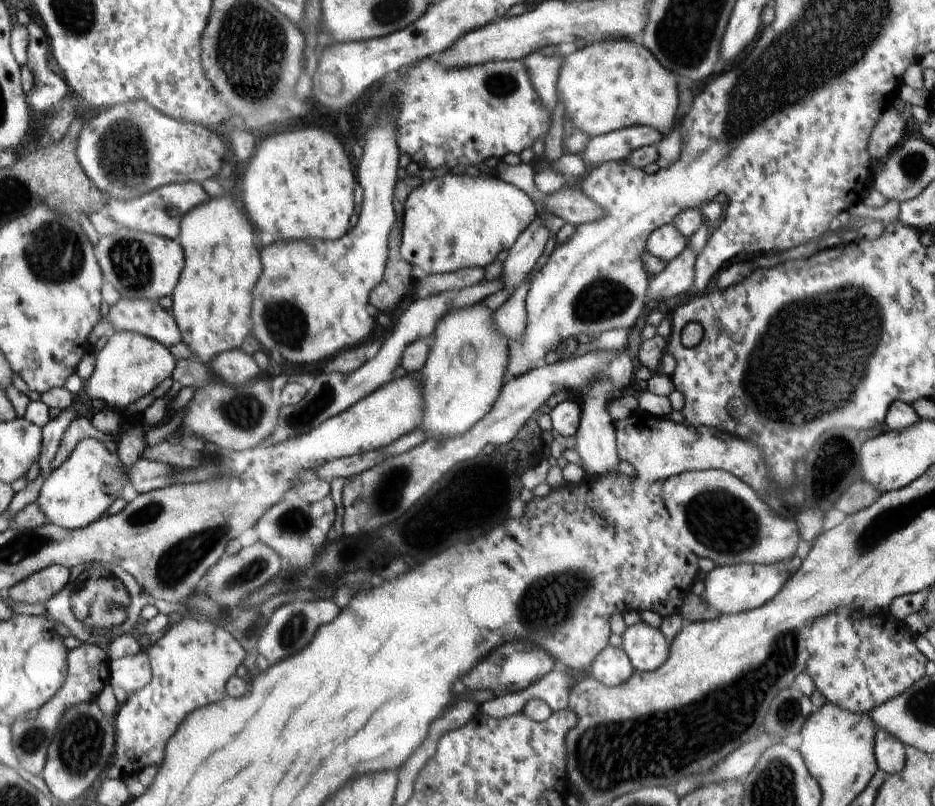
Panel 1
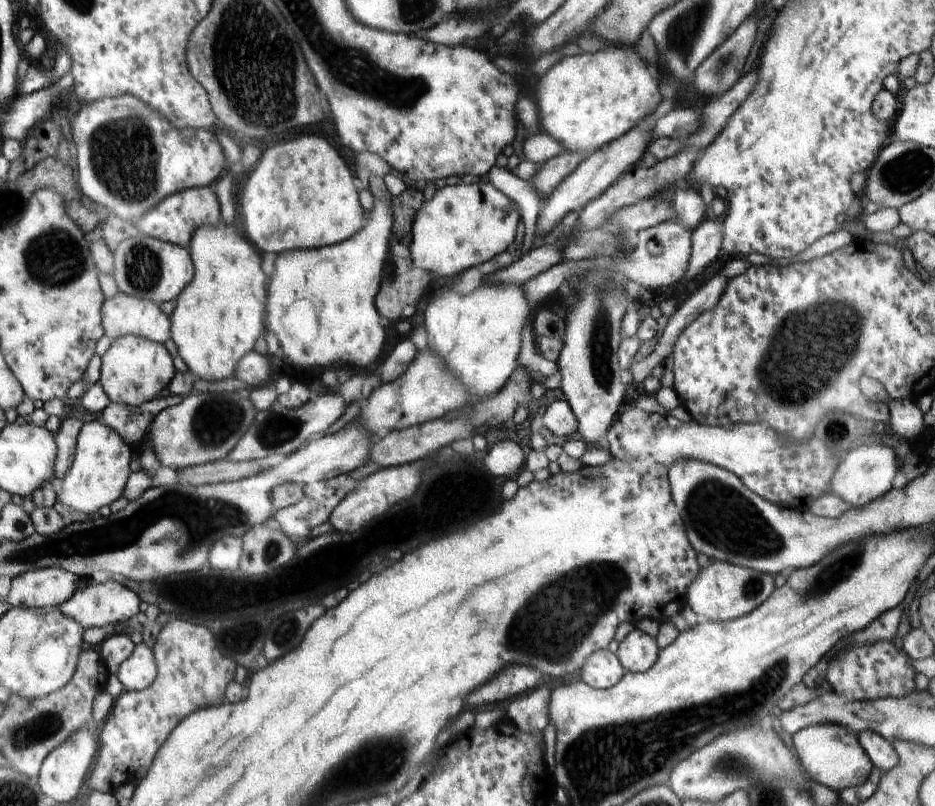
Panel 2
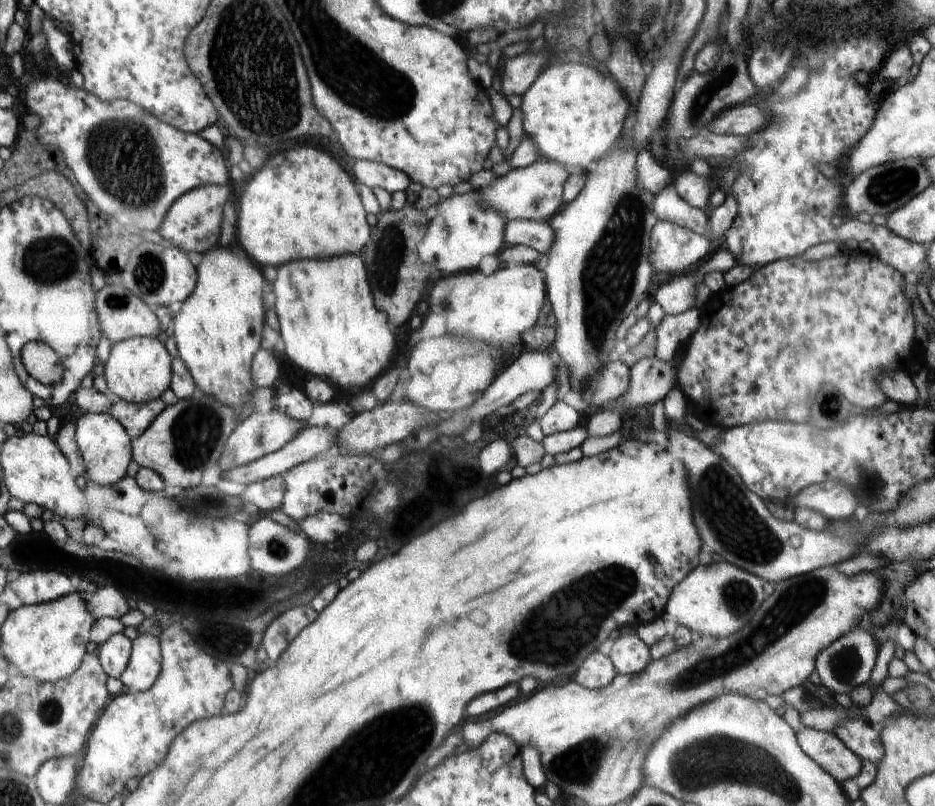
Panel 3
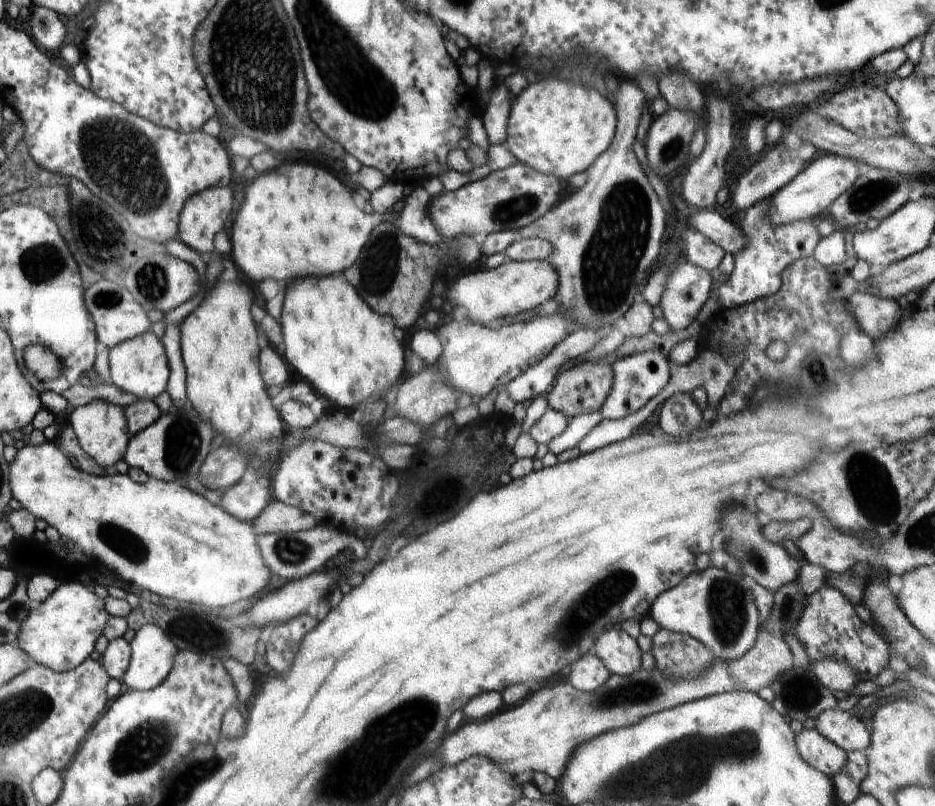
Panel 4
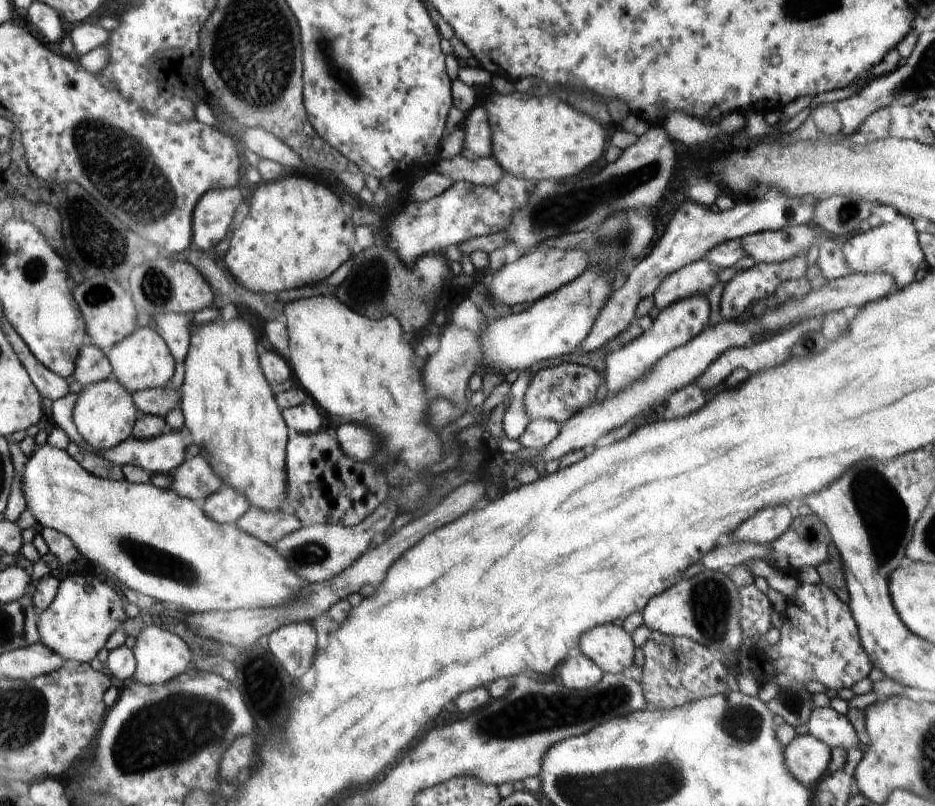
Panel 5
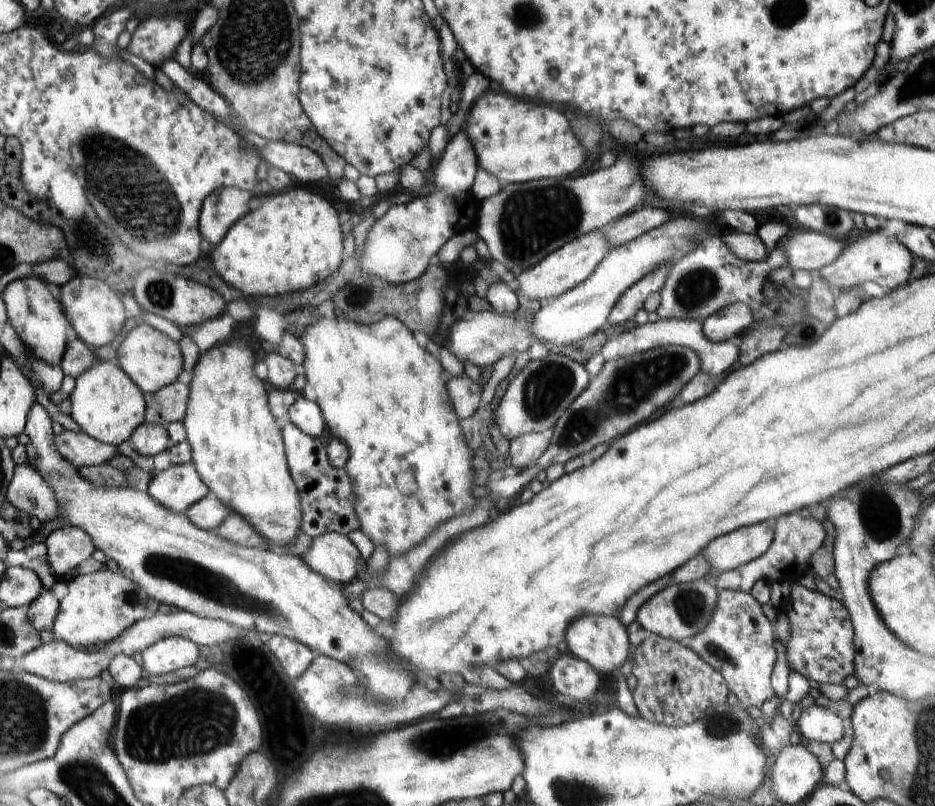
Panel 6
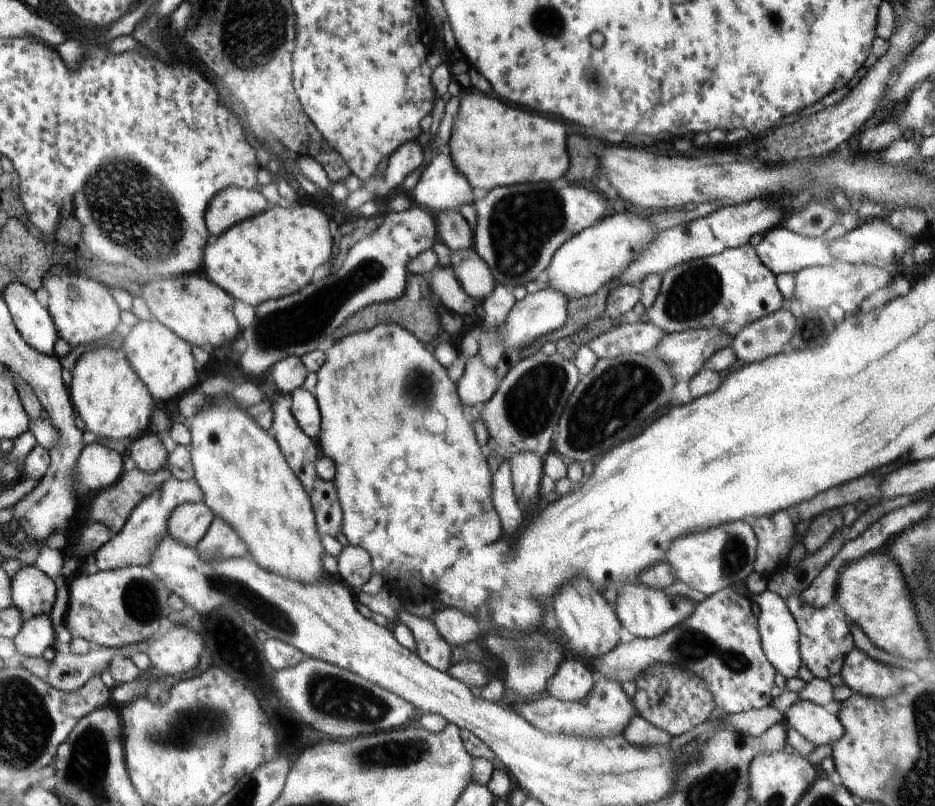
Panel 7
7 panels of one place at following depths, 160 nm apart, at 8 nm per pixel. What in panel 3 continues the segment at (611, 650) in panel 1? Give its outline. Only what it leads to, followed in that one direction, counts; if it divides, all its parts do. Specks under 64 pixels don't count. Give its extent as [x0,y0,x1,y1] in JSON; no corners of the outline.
[573,650,617,690]

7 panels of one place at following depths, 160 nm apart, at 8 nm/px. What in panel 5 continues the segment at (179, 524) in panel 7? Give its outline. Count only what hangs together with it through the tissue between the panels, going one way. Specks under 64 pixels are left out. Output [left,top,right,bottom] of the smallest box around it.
[203,484,250,524]

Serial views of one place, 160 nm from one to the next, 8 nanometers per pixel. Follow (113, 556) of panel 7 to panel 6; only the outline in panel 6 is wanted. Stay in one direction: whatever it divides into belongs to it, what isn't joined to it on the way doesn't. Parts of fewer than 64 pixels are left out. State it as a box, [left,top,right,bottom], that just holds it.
[146,463,209,515]

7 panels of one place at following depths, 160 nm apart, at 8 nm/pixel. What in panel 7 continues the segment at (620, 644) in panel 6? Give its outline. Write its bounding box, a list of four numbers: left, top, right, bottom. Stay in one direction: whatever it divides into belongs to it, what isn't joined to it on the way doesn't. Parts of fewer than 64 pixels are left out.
[552,578,622,660]

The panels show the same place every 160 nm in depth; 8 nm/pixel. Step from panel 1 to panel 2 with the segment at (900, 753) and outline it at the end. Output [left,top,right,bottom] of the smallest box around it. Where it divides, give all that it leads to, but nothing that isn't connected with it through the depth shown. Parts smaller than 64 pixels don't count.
[856,730,899,772]

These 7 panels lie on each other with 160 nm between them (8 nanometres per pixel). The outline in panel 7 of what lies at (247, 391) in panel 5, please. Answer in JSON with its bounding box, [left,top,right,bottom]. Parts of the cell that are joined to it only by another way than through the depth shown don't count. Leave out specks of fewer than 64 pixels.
[191,392,328,583]

